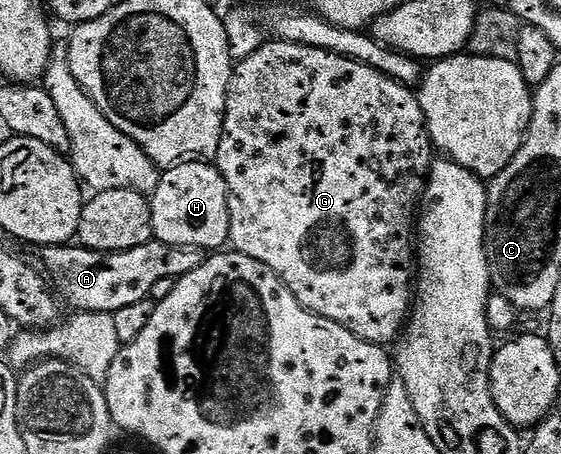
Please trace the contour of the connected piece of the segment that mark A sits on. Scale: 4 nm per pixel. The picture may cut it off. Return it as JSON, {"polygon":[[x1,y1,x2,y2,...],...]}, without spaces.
{"polygon":[[156,239,123,252,92,252,81,246,50,246,43,252,45,275,63,301,66,299,78,312,111,314,147,299,152,286,163,278,176,281,184,274,192,274,204,259,203,249,168,246]]}

